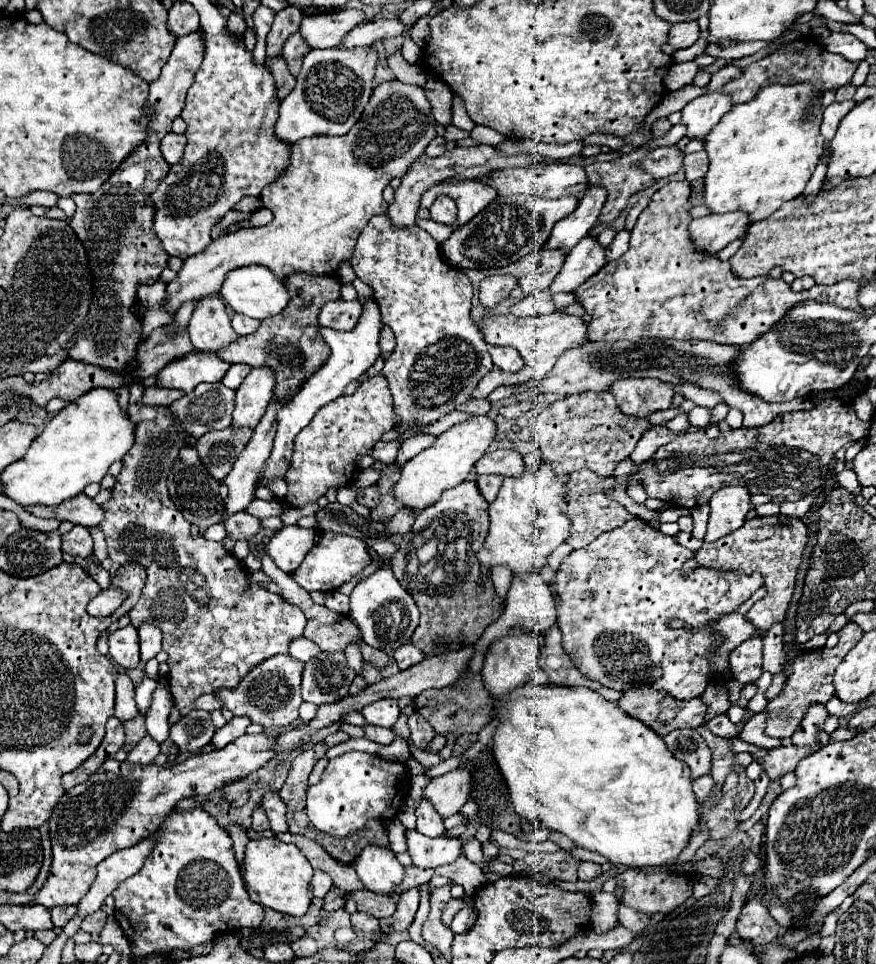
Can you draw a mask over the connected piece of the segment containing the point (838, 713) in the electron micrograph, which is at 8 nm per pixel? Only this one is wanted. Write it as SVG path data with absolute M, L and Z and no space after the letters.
M832 697L828 703L826 703L826 711L828 715L834 715L834 717L846 717L846 715L854 715L858 709L858 705L852 705L852 703L842 703L840 699Z

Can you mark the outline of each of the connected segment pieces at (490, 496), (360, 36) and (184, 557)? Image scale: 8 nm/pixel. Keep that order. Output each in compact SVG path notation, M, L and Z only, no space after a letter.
M480 475L480 477L476 479L476 485L478 485L478 491L482 493L482 497L490 503L490 501L496 499L502 481L504 481L504 479L498 477L498 475Z
M378 19L378 21L368 21L362 27L356 27L350 31L350 37L346 37L346 43L342 47L358 47L358 45L370 45L386 37L398 37L406 31L408 27L400 19Z
M134 377L128 381L128 385L132 391L128 413L136 423L136 441L122 459L122 471L118 473L116 485L112 487L112 497L102 505L104 519L100 523L100 529L104 531L108 541L108 557L112 559L110 571L118 571L126 561L138 561L148 571L148 583L144 585L142 599L128 615L134 627L138 627L140 623L152 623L162 631L162 649L168 654L167 664L170 667L170 693L180 715L186 715L194 709L194 701L200 695L214 693L222 687L234 689L238 687L242 677L246 677L258 663L274 655L288 653L290 641L302 635L306 617L302 615L302 611L298 611L298 607L282 601L276 593L270 593L260 583L248 583L250 579L246 577L240 561L230 555L222 547L222 543L208 541L202 535L192 537L190 523L180 515L174 503L170 503L166 479L174 467L174 461L178 459L180 449L192 445L194 439L182 429L178 435L176 417L168 407L152 407L142 403L142 381Z

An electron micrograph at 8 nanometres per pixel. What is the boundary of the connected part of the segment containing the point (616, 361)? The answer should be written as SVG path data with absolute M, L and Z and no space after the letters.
M640 339L640 341L616 341L616 343L586 343L582 347L568 349L564 355L558 357L556 365L548 371L546 377L540 381L526 381L516 387L498 387L488 395L488 401L500 401L512 395L518 395L522 391L534 391L534 393L556 393L556 395L576 395L584 391L608 391L610 383L634 377L656 377L660 381L678 385L678 383L692 383L698 387L712 389L724 397L724 401L730 407L738 407L744 411L744 423L742 427L764 427L768 425L776 415L784 411L800 411L800 409L812 409L814 401L810 399L792 399L790 403L762 403L762 399L754 399L752 395L746 395L744 391L738 391L730 379L726 379L726 363L738 355L738 349L732 345L720 345L712 341L678 341L678 339Z

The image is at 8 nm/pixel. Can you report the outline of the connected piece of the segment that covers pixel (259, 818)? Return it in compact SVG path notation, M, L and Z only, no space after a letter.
M258 805L252 811L252 829L254 831L266 831L266 829L270 829L270 823L268 823L268 817L266 817L262 805Z

